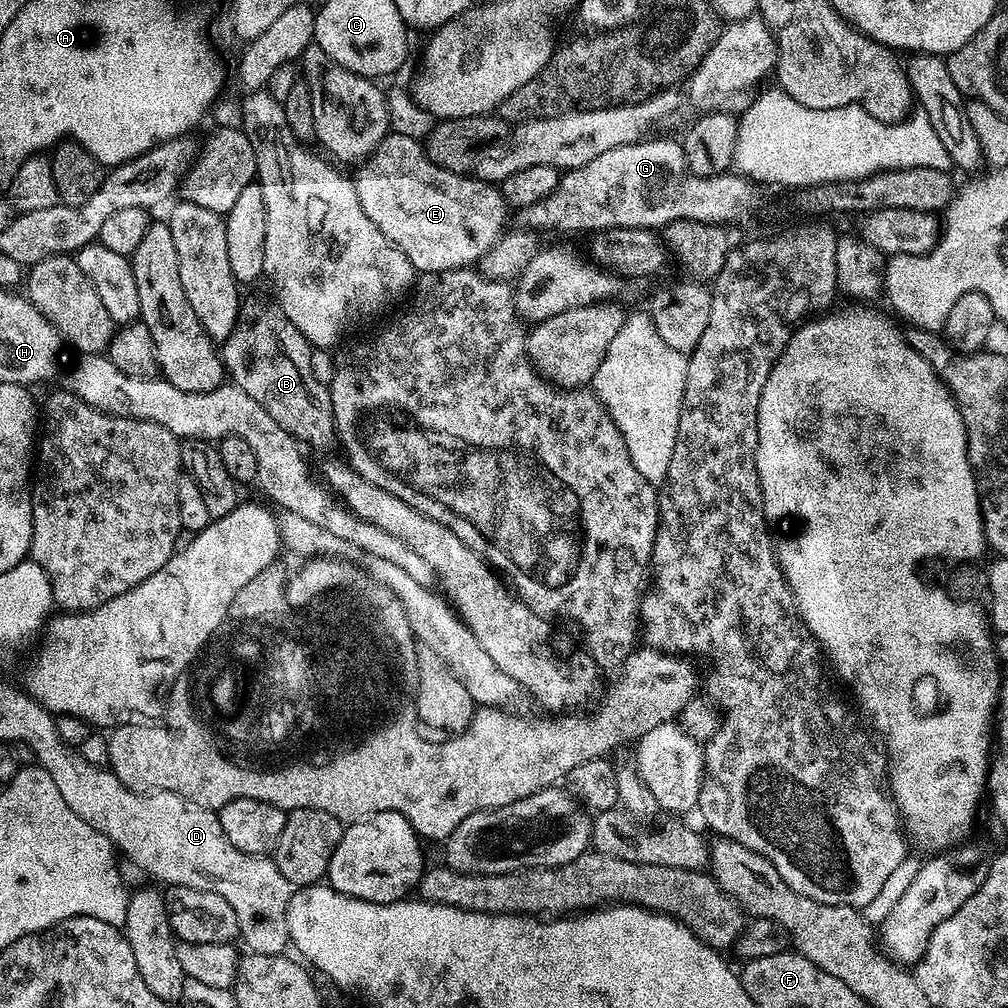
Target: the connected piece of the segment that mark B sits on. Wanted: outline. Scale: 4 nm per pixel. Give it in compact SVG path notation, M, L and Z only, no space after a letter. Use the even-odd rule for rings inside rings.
M252 296L248 300L247 297L240 305L236 327L219 345L218 351L227 379L246 390L246 394L250 394L254 402L264 405L270 418L274 418L274 422L278 422L282 430L286 430L304 446L310 444L314 448L337 447L336 423L328 393L329 385L314 378L314 371L311 369L313 347L302 334L302 330L298 330L298 326L294 326L294 322L286 318L275 299L263 300L260 296Z

